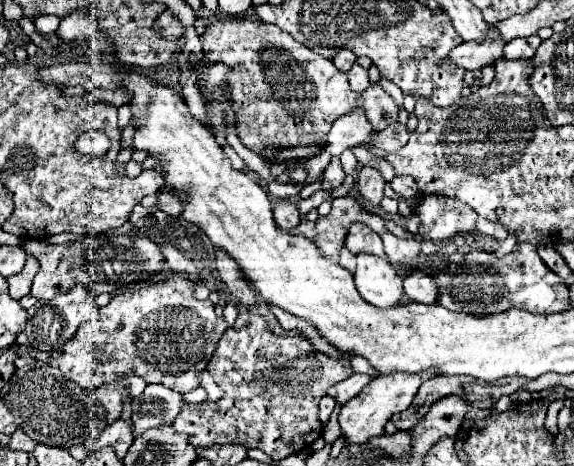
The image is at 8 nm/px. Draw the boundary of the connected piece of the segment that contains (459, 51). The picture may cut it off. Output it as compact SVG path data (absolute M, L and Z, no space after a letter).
M491 28L489 30L489 38L477 40L477 42L463 42L459 46L455 46L449 52L449 62L453 66L465 68L465 70L477 70L483 68L485 64L497 60L503 56L503 42L501 38L497 38L497 32Z

